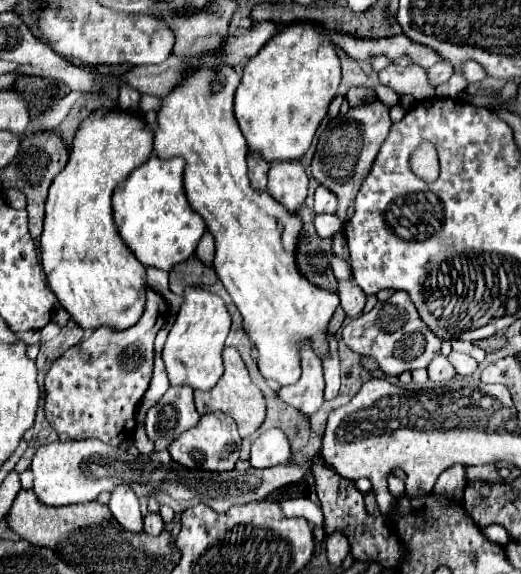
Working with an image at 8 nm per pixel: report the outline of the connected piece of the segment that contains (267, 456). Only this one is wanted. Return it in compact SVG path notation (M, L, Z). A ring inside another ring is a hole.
M272 428L260 434L252 444L250 464L252 468L268 468L290 460L290 444L282 430Z

